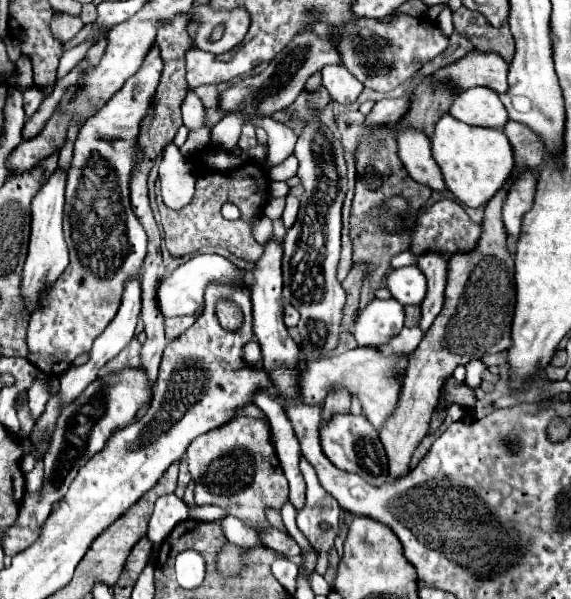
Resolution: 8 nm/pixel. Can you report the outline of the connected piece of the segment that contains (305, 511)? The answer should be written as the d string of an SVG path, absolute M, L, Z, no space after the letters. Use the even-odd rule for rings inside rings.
M302 456L300 458L300 472L306 480L306 504L302 510L296 512L296 526L298 530L308 538L308 542L318 550L318 560L316 564L316 572L324 575L328 567L328 550L334 546L334 538L338 536L338 526L340 526L340 506L334 500L334 496L330 496L318 482L318 476L312 468L312 464Z

